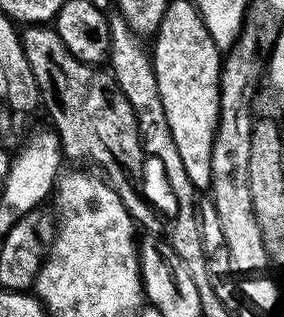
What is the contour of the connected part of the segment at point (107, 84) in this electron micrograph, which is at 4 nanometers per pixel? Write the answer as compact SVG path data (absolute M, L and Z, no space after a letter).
M27 25L21 31L21 40L23 52L40 91L41 103L43 107L46 106L51 120L49 123L59 138L63 157L67 161L91 159L104 168L104 178L122 198L132 220L147 235L164 236L165 221L141 193L139 179L126 178L126 172L139 175L144 170L146 153L134 108L115 78L99 65L74 58L66 49L61 36L49 25Z

